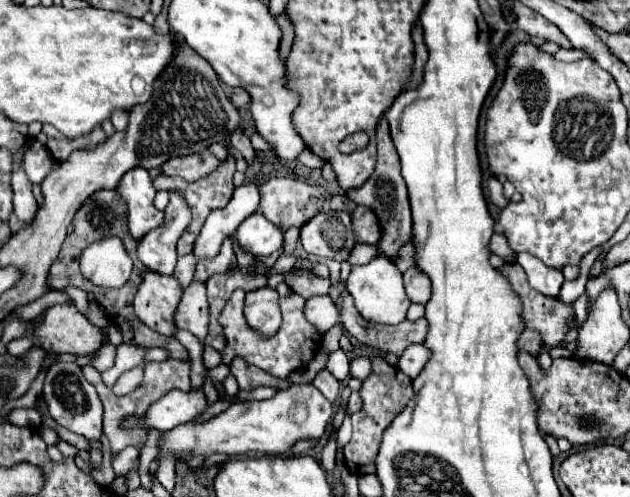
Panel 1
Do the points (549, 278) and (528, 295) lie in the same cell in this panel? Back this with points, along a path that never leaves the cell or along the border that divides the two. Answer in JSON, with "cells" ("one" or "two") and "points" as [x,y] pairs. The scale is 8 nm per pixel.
{"cells":"two","points":[[514,260],[526,271],[529,283],[533,289],[536,289],[543,295],[558,298]]}

